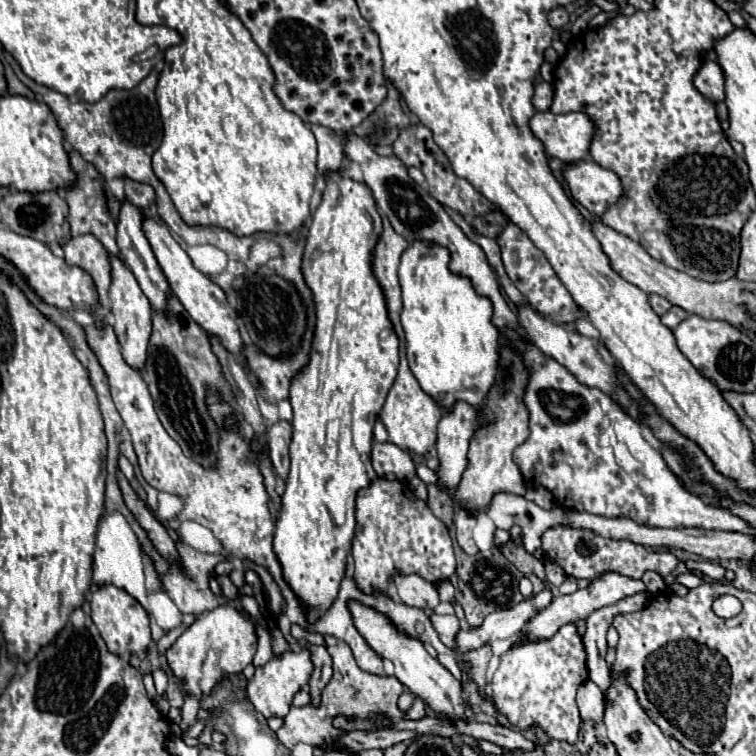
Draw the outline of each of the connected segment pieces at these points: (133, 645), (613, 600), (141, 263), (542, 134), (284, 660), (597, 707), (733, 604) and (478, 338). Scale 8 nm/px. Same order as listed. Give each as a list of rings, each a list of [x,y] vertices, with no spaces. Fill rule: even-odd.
[[[103,584],[91,594],[91,620],[95,622],[99,634],[103,636],[107,648],[113,654],[123,654],[125,650],[139,654],[139,658],[145,656],[149,644],[151,644],[151,630],[149,630],[149,616],[133,596],[129,596],[125,590],[113,586],[113,584]]]
[[[605,572],[605,576],[599,576],[597,580],[591,580],[591,584],[587,588],[583,588],[583,590],[577,590],[577,592],[567,594],[567,596],[561,596],[561,594],[555,596],[553,602],[527,624],[523,634],[527,634],[529,638],[551,638],[563,624],[583,620],[591,612],[595,612],[595,610],[599,610],[603,606],[617,604],[621,598],[637,594],[637,592],[645,592],[645,584],[641,580],[633,580],[629,576],[621,576],[619,572]]]
[[[123,202],[121,206],[121,212],[119,212],[119,224],[117,224],[117,244],[119,244],[119,252],[125,260],[125,264],[131,268],[131,272],[135,274],[141,290],[145,292],[145,296],[149,298],[153,310],[165,310],[165,304],[167,304],[167,294],[169,294],[169,284],[165,280],[165,274],[161,272],[155,256],[153,256],[153,250],[141,230],[141,222],[143,222],[143,210],[129,204],[129,202]]]
[[[535,112],[529,126],[543,142],[547,156],[559,158],[563,162],[589,158],[591,140],[597,130],[595,122],[585,112]]]
[[[301,648],[299,652],[283,652],[281,656],[273,656],[265,666],[259,666],[253,674],[253,678],[249,680],[247,686],[247,696],[253,702],[255,710],[261,712],[265,718],[273,718],[273,716],[287,716],[291,702],[295,698],[295,694],[309,682],[313,672],[313,662],[311,662],[311,652],[307,648]]]
[[[585,680],[585,684],[581,684],[577,688],[577,706],[579,706],[579,712],[581,712],[583,720],[593,722],[595,726],[601,724],[601,718],[603,718],[603,692],[595,682]]]
[[[721,596],[721,598],[715,600],[715,610],[717,610],[717,614],[719,614],[719,616],[725,616],[725,618],[739,614],[739,610],[741,610],[739,606],[741,606],[741,602],[739,602],[737,598],[725,598],[725,596]]]
[[[415,240],[401,256],[399,284],[403,296],[401,322],[407,342],[407,360],[421,388],[437,400],[443,410],[449,410],[457,400],[469,402],[471,406],[485,404],[487,392],[495,382],[497,360],[499,360],[499,330],[493,326],[493,304],[489,298],[475,292],[469,278],[453,274],[449,270],[449,250],[439,244]]]

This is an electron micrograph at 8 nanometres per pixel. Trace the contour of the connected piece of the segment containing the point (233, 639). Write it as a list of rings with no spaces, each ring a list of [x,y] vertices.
[[[221,604],[215,610],[203,612],[179,638],[177,642],[165,652],[169,666],[173,670],[173,674],[183,680],[183,692],[187,694],[195,694],[199,698],[199,694],[209,694],[213,690],[213,686],[223,678],[223,674],[237,674],[241,672],[247,664],[251,664],[253,656],[257,650],[257,628],[253,618],[245,612],[235,608],[233,604]]]

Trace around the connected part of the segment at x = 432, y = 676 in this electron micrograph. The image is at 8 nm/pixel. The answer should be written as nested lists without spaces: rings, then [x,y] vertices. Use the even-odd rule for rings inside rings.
[[[349,600],[347,604],[353,624],[359,630],[359,634],[367,640],[367,644],[383,658],[389,658],[395,666],[395,676],[401,684],[405,684],[415,696],[419,696],[429,708],[433,708],[437,714],[447,716],[447,718],[463,718],[465,716],[465,706],[463,706],[463,688],[461,682],[437,660],[433,658],[421,640],[405,636],[383,612],[377,612],[375,608],[369,608],[357,600]]]

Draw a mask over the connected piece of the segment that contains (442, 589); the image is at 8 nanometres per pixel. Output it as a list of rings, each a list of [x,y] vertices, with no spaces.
[[[439,580],[437,582],[437,592],[439,592],[439,598],[443,600],[443,602],[451,602],[455,596],[455,590],[453,590],[453,586],[451,586],[451,582],[449,580]]]

